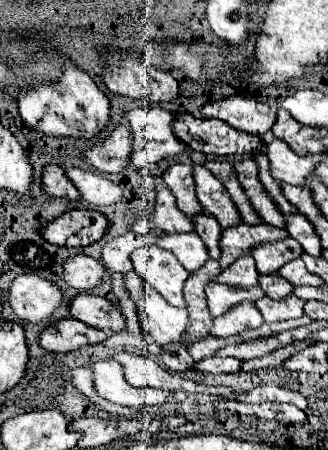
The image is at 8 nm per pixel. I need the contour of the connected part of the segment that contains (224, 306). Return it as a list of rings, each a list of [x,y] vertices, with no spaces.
[[[209,282],[209,286],[205,286],[205,296],[209,302],[209,314],[221,316],[225,314],[231,306],[249,300],[255,302],[257,298],[263,298],[263,290],[259,286],[249,286],[249,290],[237,290],[237,286],[225,286],[219,282]]]

